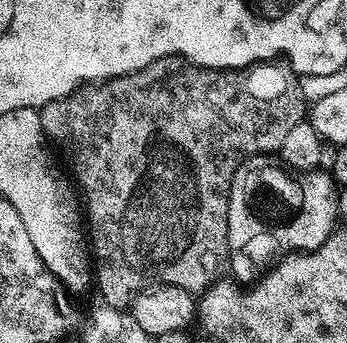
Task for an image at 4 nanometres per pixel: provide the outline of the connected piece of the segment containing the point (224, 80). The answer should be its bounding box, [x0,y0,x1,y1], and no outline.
[38,57,308,309]

